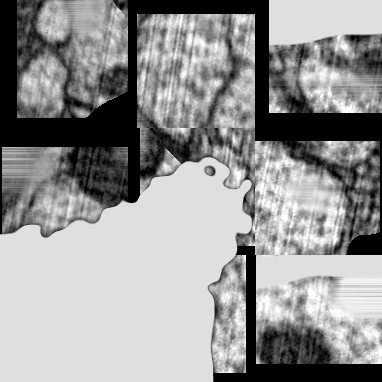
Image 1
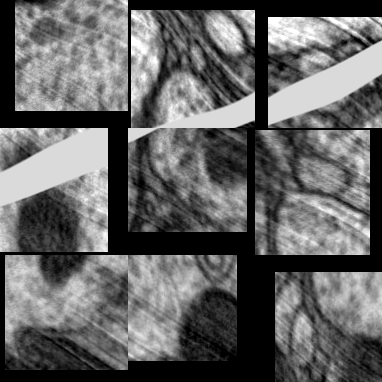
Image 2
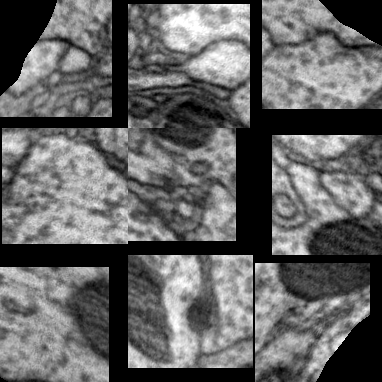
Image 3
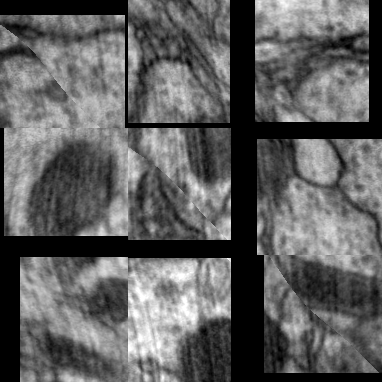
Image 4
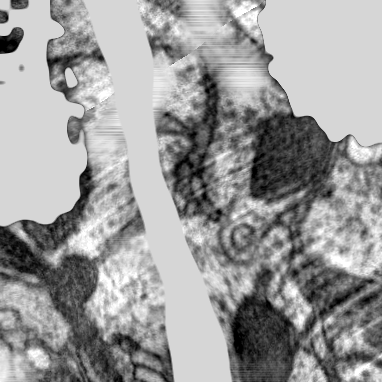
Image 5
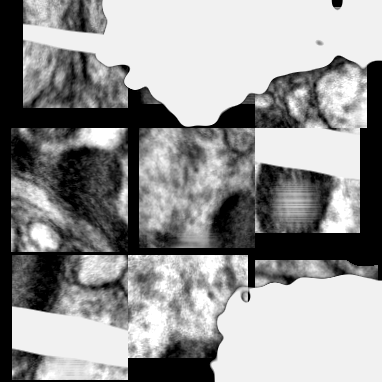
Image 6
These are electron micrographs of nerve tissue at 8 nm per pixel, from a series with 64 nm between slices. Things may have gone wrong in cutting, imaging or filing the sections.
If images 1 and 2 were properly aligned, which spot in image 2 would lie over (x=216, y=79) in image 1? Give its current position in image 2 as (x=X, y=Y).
(x=360, y=217)

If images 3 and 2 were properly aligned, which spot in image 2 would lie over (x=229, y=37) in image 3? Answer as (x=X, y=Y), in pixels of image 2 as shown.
(x=351, y=165)

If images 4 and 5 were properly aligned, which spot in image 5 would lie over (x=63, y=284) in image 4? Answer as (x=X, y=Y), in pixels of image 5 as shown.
(x=41, y=267)

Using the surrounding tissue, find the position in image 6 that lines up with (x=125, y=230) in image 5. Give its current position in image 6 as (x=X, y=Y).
(x=37, y=101)

